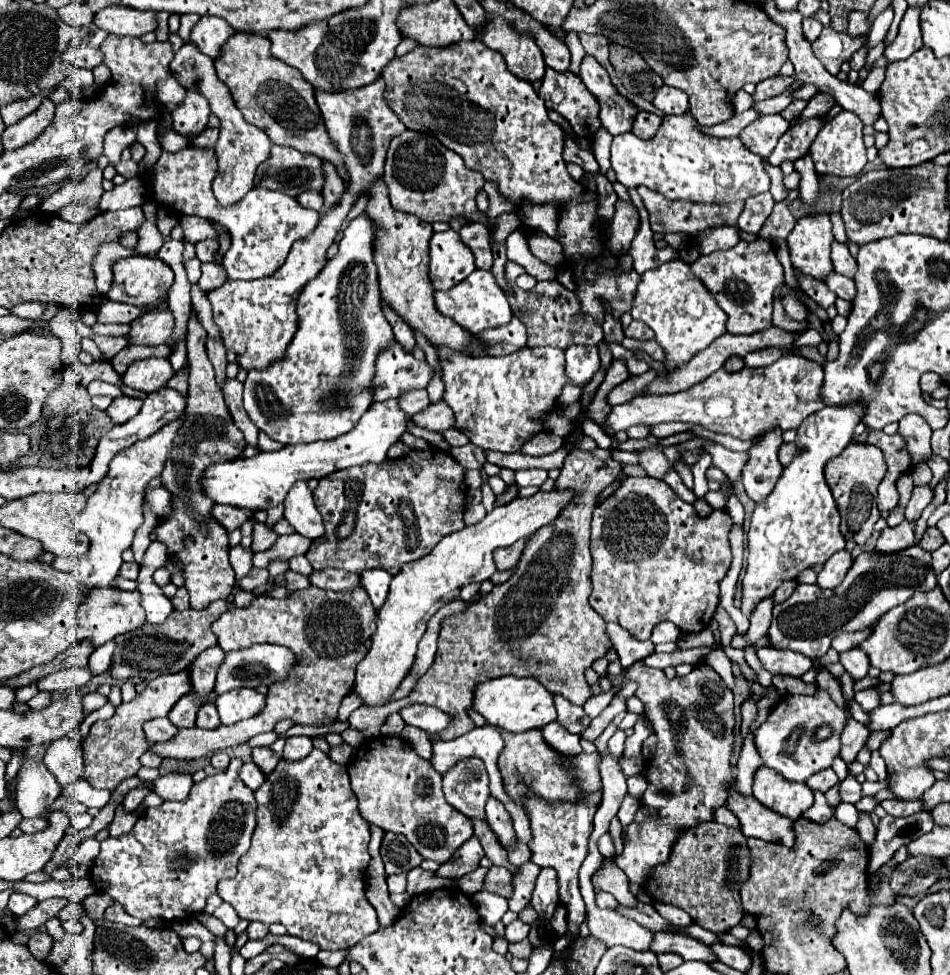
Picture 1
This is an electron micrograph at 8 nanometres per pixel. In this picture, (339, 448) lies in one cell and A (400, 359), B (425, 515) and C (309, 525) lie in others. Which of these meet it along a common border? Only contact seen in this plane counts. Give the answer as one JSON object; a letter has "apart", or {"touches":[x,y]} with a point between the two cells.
{"A":{"touches":[384,400]},"B":{"touches":[352,466]},"C":{"touches":[292,486]}}

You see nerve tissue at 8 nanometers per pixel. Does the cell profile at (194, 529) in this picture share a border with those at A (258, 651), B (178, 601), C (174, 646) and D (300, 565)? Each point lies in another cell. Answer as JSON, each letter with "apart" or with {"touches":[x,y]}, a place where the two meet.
{"A":"apart","B":{"touches":[188,594]},"C":{"touches":[208,604]},"D":"apart"}

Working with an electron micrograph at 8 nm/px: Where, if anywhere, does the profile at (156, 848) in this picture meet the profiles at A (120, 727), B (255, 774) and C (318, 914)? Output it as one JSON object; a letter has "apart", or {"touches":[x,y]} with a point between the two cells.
{"A":"apart","B":{"touches":[241,781]},"C":{"touches":[249,845]}}

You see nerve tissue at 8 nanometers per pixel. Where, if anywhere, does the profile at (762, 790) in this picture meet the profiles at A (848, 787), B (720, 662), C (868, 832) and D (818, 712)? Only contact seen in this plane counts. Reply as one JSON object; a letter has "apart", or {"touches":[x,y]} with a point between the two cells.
{"A":"apart","B":"apart","C":"apart","D":{"touches":[782,774]}}

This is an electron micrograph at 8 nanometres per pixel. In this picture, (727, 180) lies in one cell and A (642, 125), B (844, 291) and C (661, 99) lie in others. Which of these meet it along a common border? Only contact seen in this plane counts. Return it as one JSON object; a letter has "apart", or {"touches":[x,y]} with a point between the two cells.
{"A":{"touches":[651,137]},"B":"apart","C":{"touches":[675,114]}}

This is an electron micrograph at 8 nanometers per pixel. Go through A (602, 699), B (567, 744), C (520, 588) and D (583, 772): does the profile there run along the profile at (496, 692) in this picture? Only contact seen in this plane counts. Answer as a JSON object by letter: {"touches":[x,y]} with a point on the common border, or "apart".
{"A":"apart","B":{"touches":[547,723]},"C":{"touches":[515,676]},"D":{"touches":[521,731]}}

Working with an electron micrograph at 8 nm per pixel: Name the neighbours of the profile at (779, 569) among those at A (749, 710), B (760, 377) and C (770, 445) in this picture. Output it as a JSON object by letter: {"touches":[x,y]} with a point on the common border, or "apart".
{"A":"apart","B":{"touches":[808,416]},"C":{"touches":[773,487]}}

